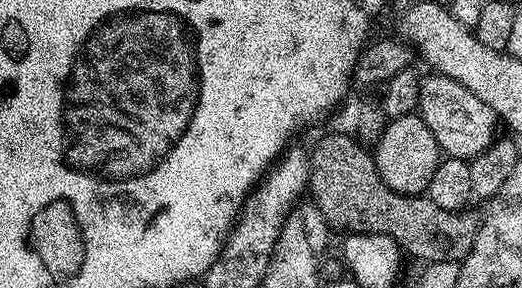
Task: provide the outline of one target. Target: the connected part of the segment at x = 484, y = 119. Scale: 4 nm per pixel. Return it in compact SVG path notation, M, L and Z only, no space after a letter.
M431 73L422 78L422 91L418 101L417 113L432 128L436 144L443 155L451 158L471 160L484 153L496 141L494 129L500 126L500 119L492 108L478 99L464 86L444 74Z

